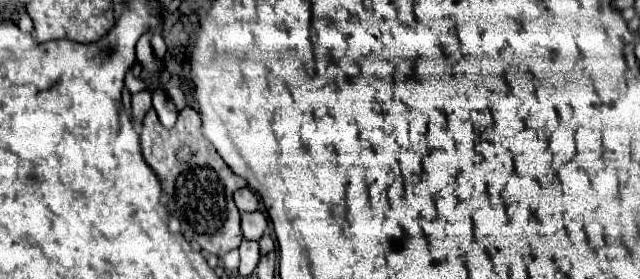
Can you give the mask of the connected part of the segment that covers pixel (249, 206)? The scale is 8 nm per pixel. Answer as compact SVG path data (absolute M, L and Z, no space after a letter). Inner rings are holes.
M240 188L234 192L234 202L240 212L254 212L258 210L258 196L250 188Z

